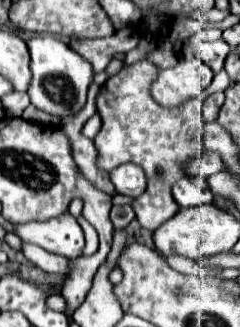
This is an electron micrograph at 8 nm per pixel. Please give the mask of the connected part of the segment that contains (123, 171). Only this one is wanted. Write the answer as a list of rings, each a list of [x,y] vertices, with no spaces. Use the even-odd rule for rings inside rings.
[[[122,164],[110,172],[110,180],[116,186],[118,194],[138,198],[146,190],[146,174],[140,166]]]

